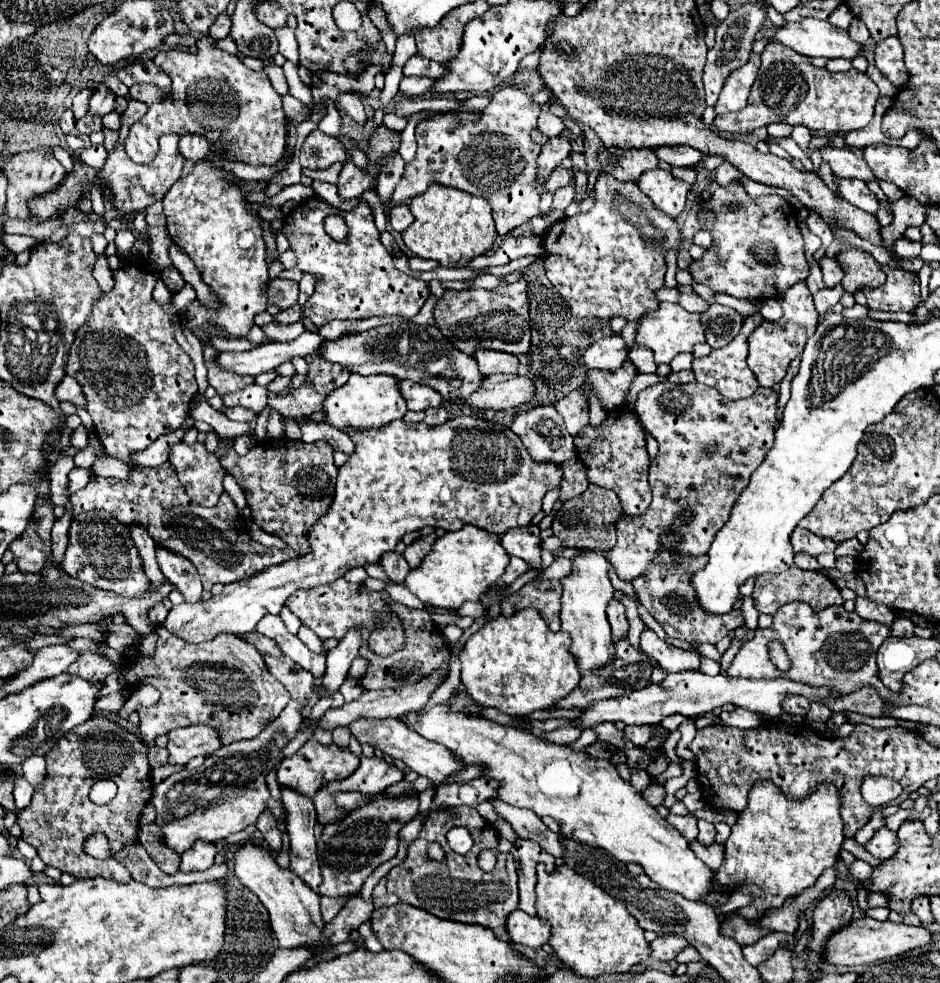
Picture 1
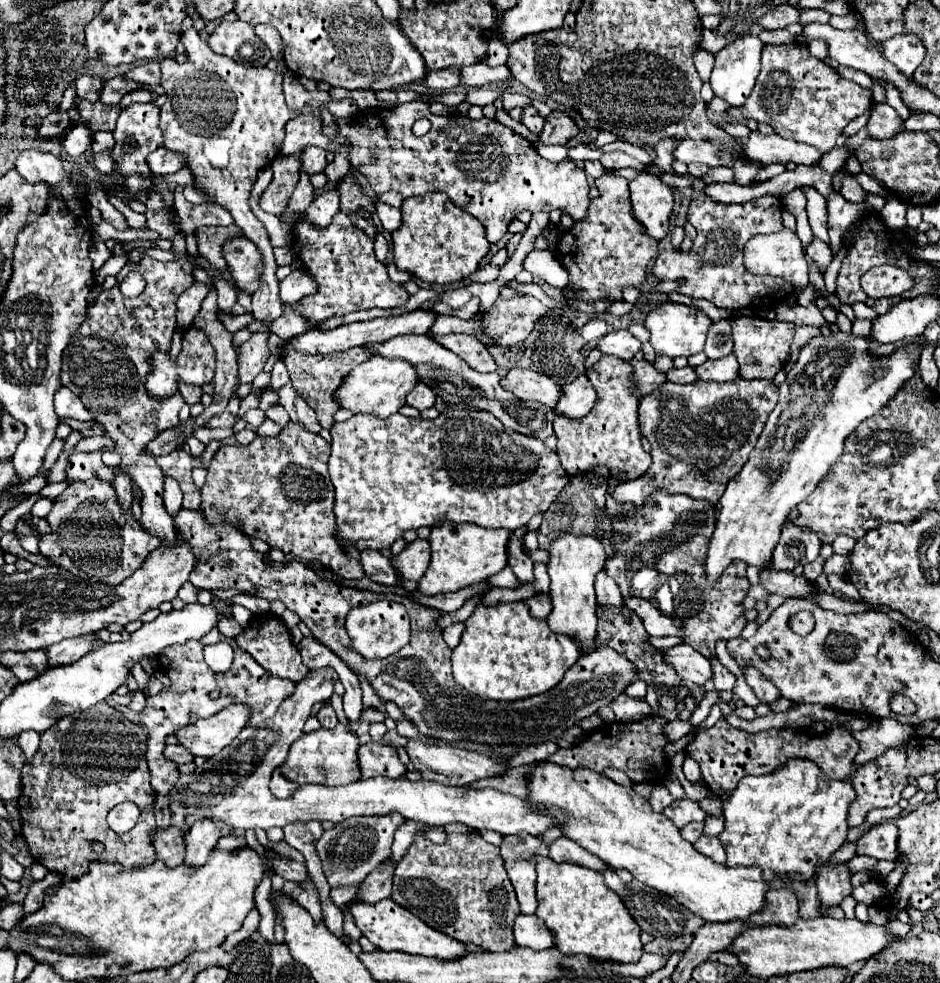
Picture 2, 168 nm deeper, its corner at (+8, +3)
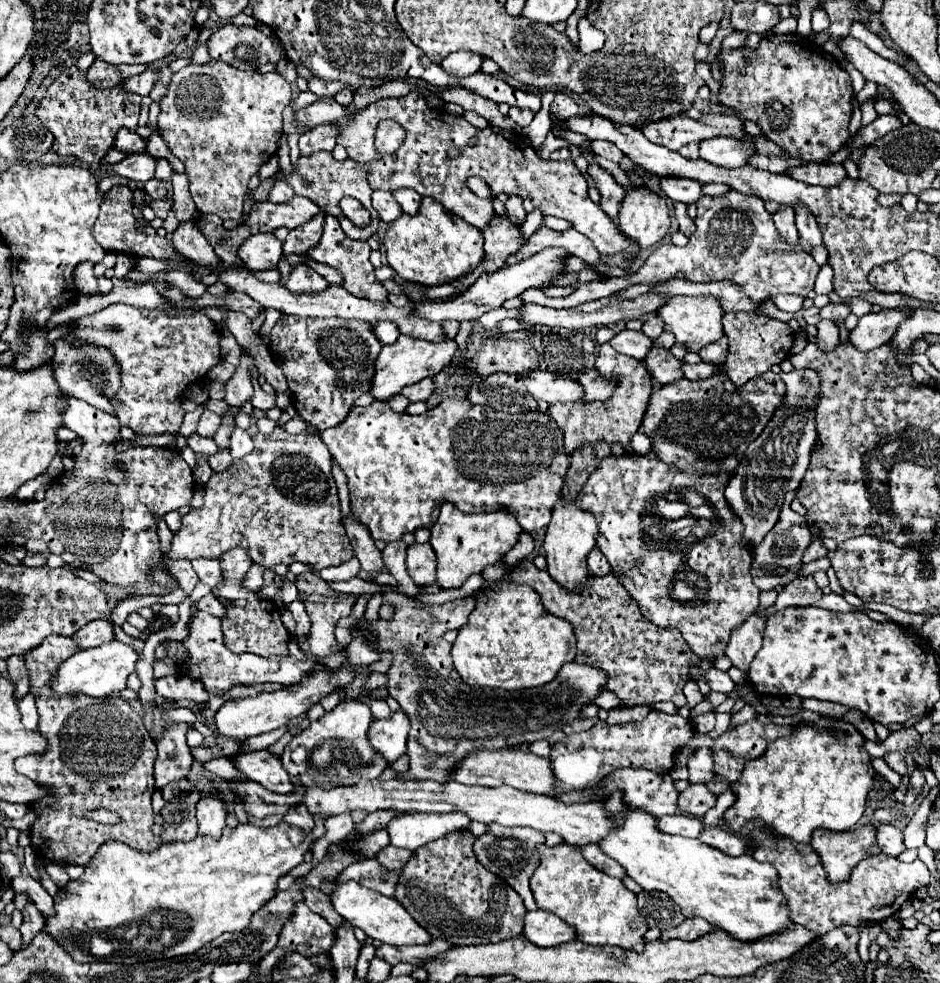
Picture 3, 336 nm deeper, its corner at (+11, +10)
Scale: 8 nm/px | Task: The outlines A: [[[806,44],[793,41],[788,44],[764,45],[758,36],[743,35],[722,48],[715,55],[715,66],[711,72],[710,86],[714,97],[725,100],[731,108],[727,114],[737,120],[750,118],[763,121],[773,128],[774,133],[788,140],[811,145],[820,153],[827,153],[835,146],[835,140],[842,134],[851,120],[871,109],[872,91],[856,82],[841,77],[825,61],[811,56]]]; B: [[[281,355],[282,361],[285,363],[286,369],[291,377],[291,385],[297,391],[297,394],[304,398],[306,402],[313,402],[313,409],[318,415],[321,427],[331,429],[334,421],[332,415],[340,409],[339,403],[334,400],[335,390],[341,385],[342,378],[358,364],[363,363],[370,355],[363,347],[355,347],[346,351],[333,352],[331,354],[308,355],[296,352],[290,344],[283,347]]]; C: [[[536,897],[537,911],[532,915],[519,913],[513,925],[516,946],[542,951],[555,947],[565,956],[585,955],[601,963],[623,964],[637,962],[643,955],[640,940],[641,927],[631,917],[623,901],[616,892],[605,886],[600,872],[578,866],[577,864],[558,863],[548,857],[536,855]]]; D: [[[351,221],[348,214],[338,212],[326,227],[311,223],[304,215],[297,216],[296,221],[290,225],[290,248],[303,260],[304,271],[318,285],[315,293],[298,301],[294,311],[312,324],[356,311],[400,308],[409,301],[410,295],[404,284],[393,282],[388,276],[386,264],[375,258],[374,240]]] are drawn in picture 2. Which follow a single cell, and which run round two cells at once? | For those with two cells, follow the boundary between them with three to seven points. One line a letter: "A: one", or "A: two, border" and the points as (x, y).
A: two, border (763, 44), (759, 56), (760, 70), (746, 99), (738, 106)
B: one
C: two, border (534, 914), (550, 931), (554, 946)
D: one

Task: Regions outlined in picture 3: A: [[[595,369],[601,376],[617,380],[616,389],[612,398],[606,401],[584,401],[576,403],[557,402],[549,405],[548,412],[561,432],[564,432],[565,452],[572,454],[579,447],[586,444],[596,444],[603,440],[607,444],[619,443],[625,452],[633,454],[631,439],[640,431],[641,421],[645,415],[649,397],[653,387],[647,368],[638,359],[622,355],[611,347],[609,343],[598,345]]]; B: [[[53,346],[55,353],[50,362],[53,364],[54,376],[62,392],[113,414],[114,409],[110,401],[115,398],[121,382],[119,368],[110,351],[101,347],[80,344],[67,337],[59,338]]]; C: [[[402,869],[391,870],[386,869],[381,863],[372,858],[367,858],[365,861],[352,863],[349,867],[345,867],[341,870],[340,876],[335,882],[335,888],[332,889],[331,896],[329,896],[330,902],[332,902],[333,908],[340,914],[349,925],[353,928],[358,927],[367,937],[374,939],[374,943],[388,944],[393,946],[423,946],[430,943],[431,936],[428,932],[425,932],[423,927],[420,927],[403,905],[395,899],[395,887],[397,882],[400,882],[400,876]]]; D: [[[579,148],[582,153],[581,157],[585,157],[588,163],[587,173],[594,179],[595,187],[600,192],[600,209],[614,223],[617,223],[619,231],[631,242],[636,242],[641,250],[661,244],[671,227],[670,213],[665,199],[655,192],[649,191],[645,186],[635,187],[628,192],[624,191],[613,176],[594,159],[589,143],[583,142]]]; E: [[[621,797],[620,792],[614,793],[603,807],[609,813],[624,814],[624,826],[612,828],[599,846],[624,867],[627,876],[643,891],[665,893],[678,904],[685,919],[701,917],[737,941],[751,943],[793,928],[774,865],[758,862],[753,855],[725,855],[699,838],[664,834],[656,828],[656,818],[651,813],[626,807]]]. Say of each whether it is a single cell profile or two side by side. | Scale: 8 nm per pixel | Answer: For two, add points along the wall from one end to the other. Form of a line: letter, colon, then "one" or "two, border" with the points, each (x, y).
A: one
B: one
C: two, border (335, 885), (345, 880), (353, 879), (368, 888), (394, 898)
D: two, border (626, 192), (620, 200), (616, 216), (617, 222)
E: one

